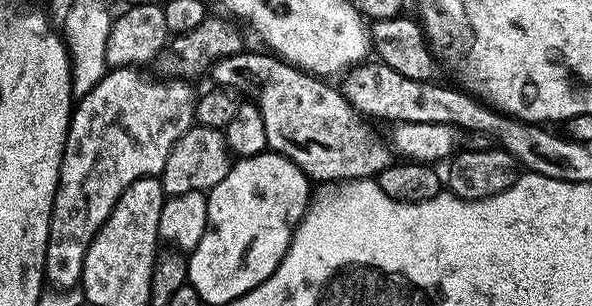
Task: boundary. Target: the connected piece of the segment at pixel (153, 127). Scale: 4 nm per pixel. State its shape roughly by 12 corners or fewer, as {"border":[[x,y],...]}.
{"border":[[107,70],[70,116],[46,279],[81,284],[124,189],[161,176],[196,92]]}

